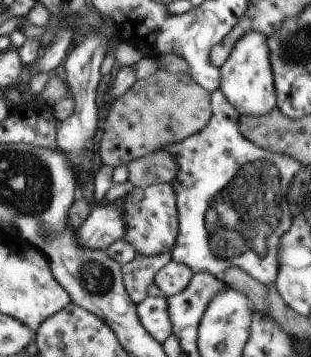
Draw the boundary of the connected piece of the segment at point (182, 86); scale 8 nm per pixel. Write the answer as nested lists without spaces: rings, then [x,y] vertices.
[[[159,70],[147,80],[139,80],[133,89],[115,101],[115,117],[106,123],[100,143],[100,155],[113,168],[129,165],[146,154],[165,150],[167,145],[179,143],[201,132],[210,121],[211,93],[203,89],[190,73],[170,73]]]

